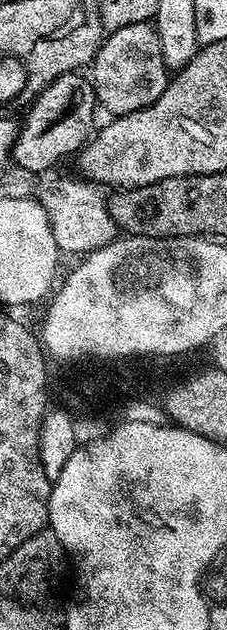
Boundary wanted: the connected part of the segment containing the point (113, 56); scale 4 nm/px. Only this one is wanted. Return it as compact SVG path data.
M151 22L126 25L111 32L100 44L98 53L90 64L92 84L90 90L95 102L100 103L115 117L146 109L168 88L170 72L158 45L158 33Z

